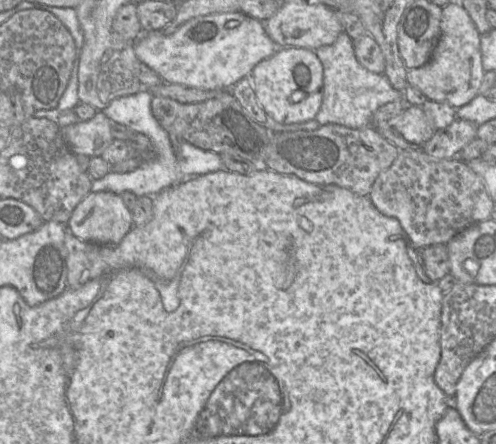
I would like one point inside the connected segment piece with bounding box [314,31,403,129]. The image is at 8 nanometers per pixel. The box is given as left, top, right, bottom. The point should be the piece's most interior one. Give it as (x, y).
(352, 94)

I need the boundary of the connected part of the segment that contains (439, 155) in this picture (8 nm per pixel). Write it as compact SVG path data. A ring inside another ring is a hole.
M460 118L443 129L437 129L422 150L435 159L451 159L477 138L478 125Z

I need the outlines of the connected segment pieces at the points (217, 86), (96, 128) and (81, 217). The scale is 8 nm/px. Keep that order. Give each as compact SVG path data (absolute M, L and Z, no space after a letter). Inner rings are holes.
M241 11L214 13L192 18L170 35L165 35L162 31L145 32L134 45L138 60L154 70L163 83L180 84L204 90L230 90L242 78L250 77L254 67L262 60L270 58L278 49L278 45L268 36L264 22ZM229 20L237 20L239 25L235 28L228 28L226 23Z
M103 111L88 121L79 121L62 128L63 138L75 155L101 156L114 139L111 120Z
M109 191L90 192L75 207L67 222L68 231L77 238L104 245L118 245L133 226L132 213L120 194Z

